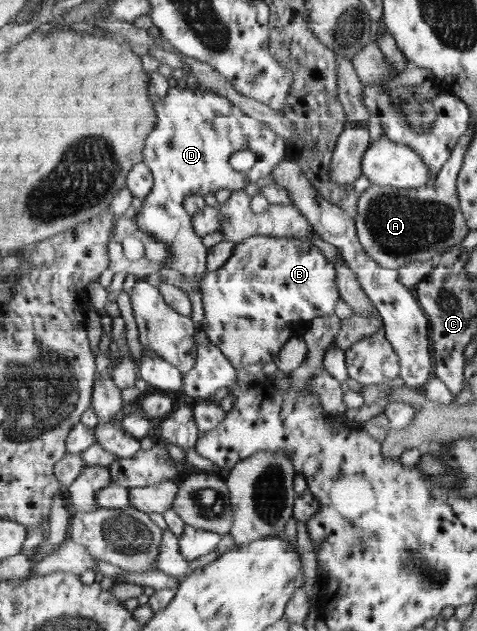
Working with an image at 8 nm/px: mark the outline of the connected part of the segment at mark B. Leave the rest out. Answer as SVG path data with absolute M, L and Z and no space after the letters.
M254 235L237 242L235 253L227 264L218 271L206 273L201 283L201 294L205 311L203 330L238 371L253 363L275 361L283 345L288 342L285 339L293 323L336 313L337 302L341 298L338 271L331 261L306 243L267 235Z

